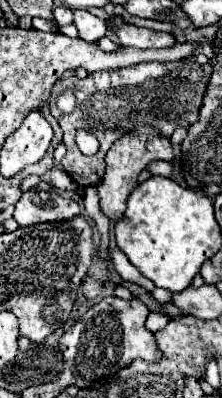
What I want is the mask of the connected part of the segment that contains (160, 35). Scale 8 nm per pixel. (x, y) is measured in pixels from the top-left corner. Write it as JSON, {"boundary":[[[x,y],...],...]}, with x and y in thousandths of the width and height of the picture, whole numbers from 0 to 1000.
{"boundary":[[[536,40],[500,45],[491,65],[536,90],[554,116],[599,116],[599,121],[653,126],[653,121],[770,121],[788,111],[788,90],[761,80],[707,80],[707,75],[581,65]]]}

